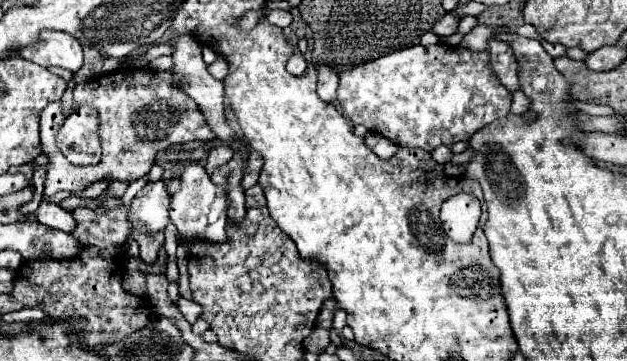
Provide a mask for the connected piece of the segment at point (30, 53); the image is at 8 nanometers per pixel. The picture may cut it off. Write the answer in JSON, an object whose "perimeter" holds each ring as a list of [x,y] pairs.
{"perimeter":[[[43,33],[39,45],[29,45],[19,51],[21,57],[41,65],[41,67],[65,67],[77,73],[83,67],[83,49],[75,37],[69,33]]]}

